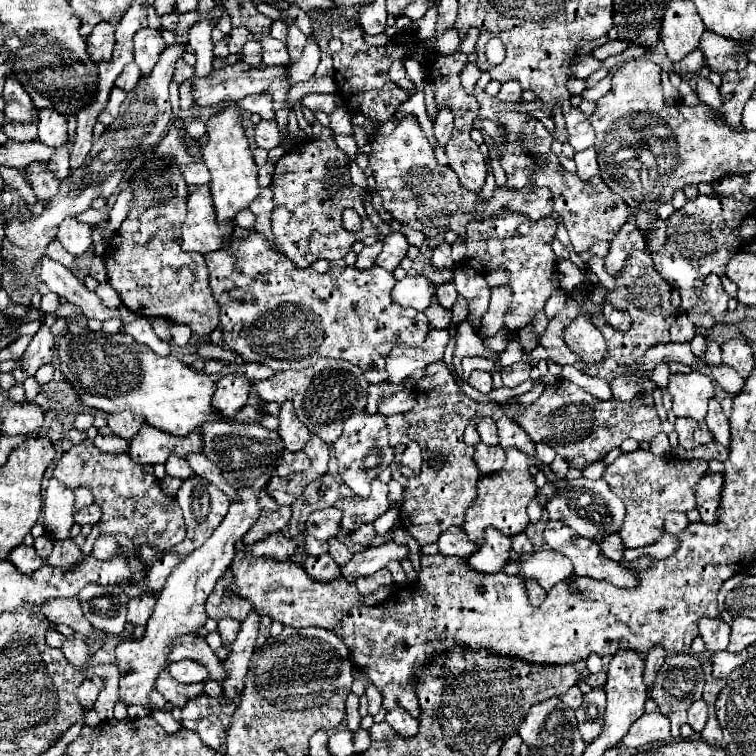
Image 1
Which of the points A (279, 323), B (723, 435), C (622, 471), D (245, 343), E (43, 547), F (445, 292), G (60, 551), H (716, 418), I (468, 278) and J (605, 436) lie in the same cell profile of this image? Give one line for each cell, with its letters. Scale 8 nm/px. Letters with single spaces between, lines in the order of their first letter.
A D
B H
C
E
F
G
I
J

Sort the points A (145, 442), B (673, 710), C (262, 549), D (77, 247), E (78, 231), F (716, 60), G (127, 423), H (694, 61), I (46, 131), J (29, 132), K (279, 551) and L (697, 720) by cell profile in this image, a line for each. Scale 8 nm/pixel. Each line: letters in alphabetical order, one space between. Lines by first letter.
A
B
C K
D E
F
G
H
I
J
L

